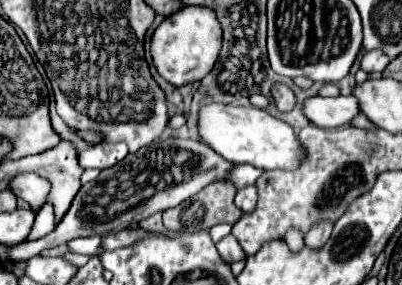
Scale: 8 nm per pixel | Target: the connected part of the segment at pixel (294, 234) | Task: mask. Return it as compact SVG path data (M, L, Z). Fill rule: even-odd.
M289 229L285 241L291 247L291 251L299 251L303 247L303 233L299 233L299 229Z

